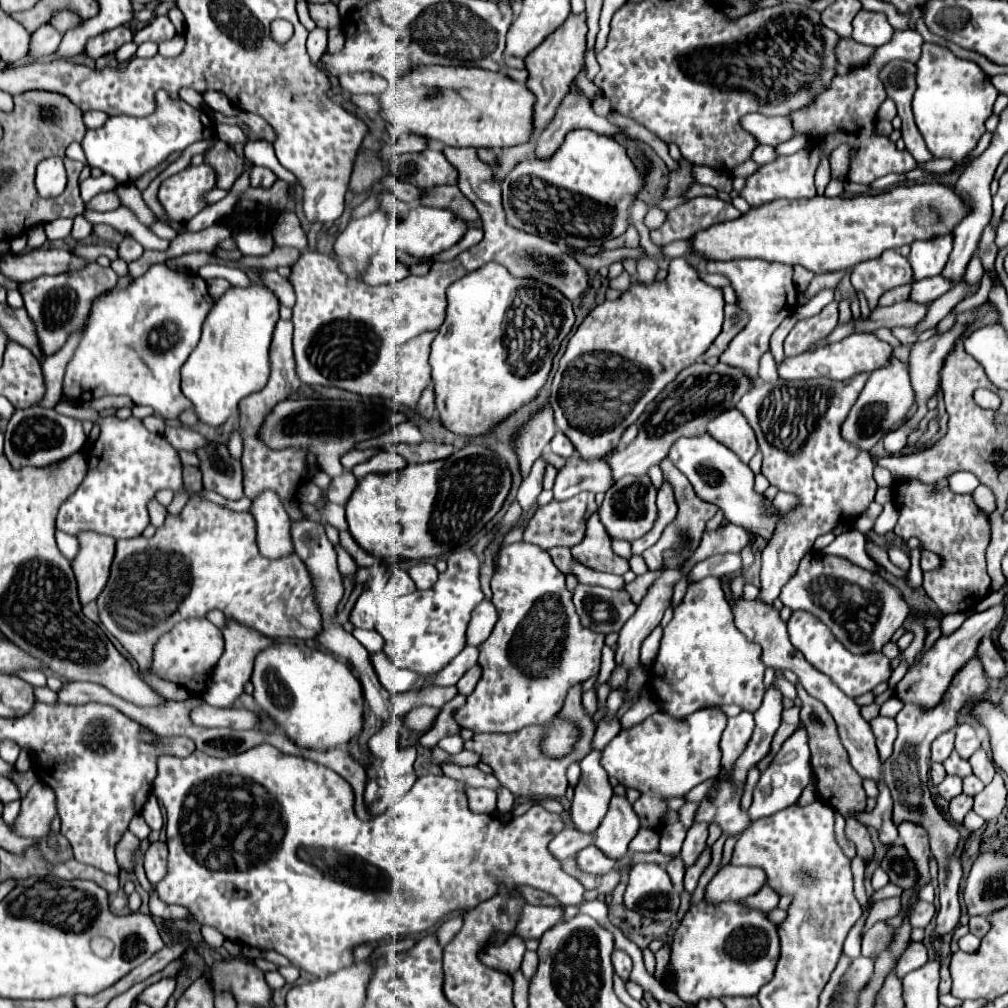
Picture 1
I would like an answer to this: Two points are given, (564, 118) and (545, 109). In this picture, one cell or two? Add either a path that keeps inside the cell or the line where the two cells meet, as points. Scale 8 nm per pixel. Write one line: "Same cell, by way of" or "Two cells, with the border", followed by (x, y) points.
Two cells, with the border (533, 156), (537, 139), (540, 137), (543, 129), (549, 124), (553, 115), (555, 115), (555, 111), (561, 104), (561, 101), (572, 90)

